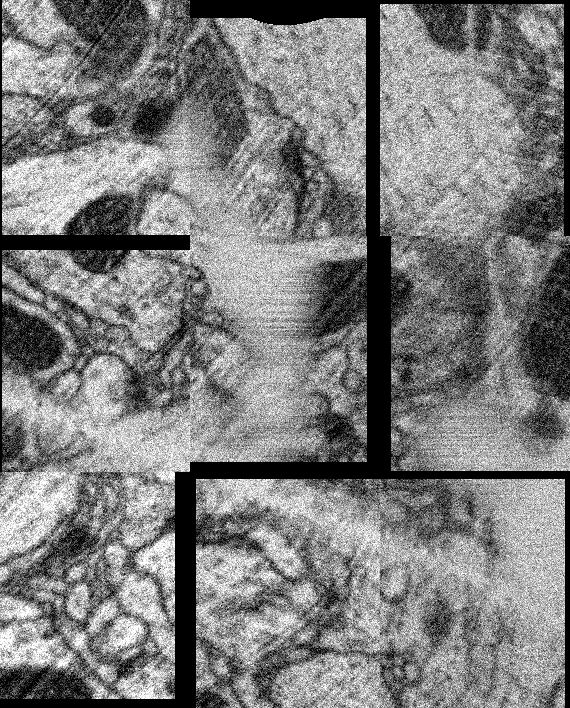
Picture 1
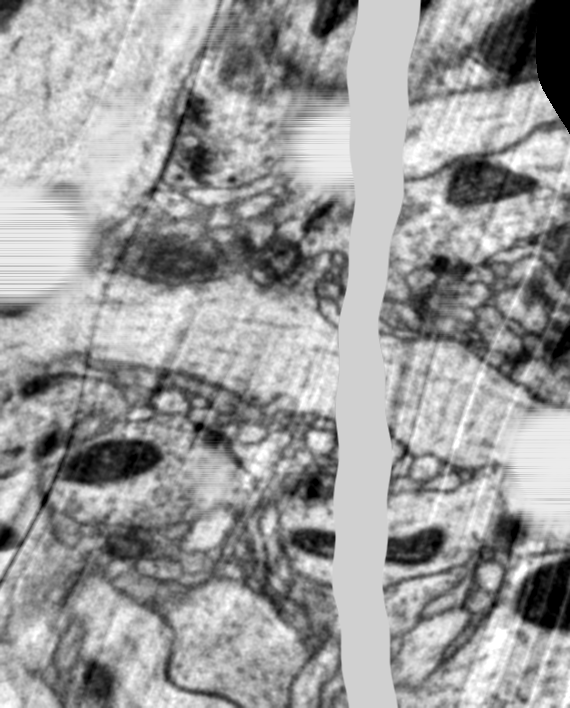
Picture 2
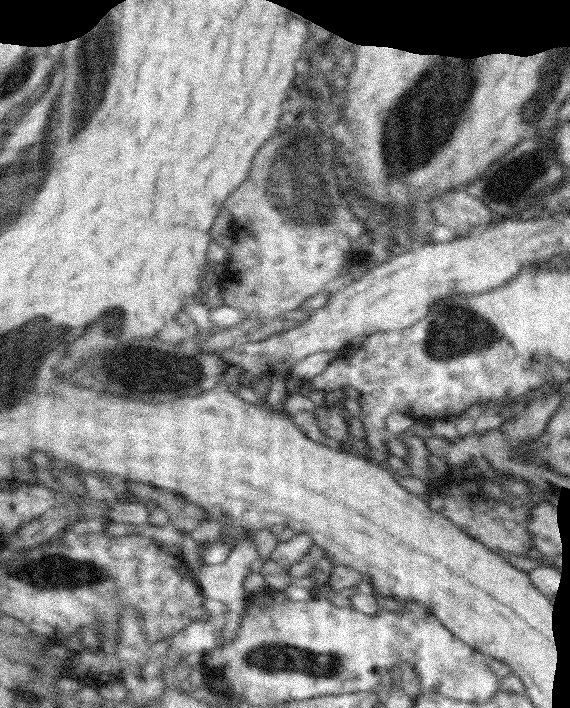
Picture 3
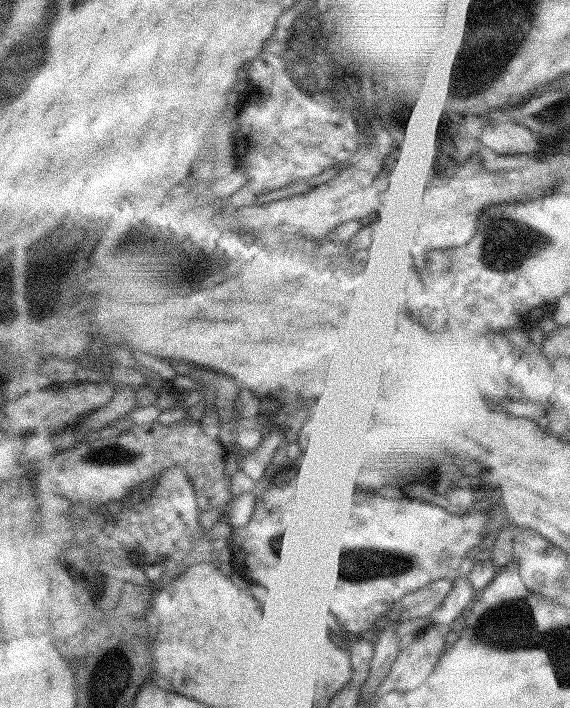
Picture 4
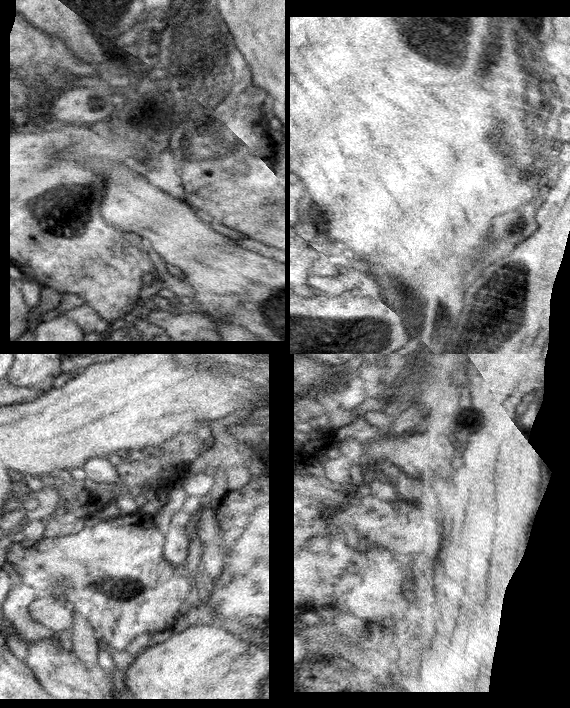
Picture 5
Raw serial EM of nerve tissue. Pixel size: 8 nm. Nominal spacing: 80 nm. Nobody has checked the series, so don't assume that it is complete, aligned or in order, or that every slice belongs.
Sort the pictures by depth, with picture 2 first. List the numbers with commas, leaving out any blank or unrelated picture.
2, 3, 4, 5, 1

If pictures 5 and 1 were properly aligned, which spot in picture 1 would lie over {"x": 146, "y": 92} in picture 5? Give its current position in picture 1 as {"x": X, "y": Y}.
{"x": 142, "y": 96}

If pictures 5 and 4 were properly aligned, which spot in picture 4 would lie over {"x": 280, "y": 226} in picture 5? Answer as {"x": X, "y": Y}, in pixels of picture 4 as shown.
{"x": 263, "y": 162}

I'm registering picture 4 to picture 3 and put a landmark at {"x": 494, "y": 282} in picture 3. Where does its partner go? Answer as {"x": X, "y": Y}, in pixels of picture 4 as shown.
{"x": 547, "y": 200}

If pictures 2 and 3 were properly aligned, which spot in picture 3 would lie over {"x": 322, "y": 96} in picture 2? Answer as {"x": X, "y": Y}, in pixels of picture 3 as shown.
{"x": 379, "y": 246}

